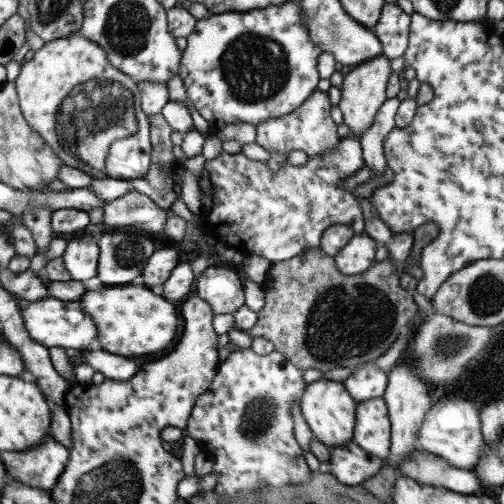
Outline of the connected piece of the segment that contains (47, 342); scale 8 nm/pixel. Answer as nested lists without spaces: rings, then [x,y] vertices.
[[[53,297],[35,302],[27,302],[22,311],[25,327],[35,341],[51,348],[58,346],[76,350],[95,350],[98,346],[99,329],[91,315],[87,314],[81,301],[67,302]]]

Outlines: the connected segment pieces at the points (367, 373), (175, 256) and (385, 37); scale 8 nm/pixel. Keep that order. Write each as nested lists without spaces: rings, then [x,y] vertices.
[[[372,360],[357,365],[357,368],[342,383],[356,402],[363,402],[382,396],[387,384],[387,376]]]
[[[174,248],[157,249],[151,258],[147,268],[143,270],[141,283],[152,289],[155,293],[162,295],[165,292],[165,282],[171,278],[171,274],[179,261],[179,252]]]
[[[384,3],[378,22],[371,30],[381,43],[383,56],[387,60],[399,58],[407,48],[410,16],[396,4]]]

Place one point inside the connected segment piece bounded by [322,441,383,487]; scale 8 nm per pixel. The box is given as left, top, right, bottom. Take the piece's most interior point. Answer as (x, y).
(350, 465)

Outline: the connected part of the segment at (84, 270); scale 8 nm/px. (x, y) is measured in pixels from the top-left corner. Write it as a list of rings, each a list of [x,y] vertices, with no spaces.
[[[90,235],[71,239],[64,255],[67,270],[73,279],[82,281],[98,276],[99,258],[99,239]]]

